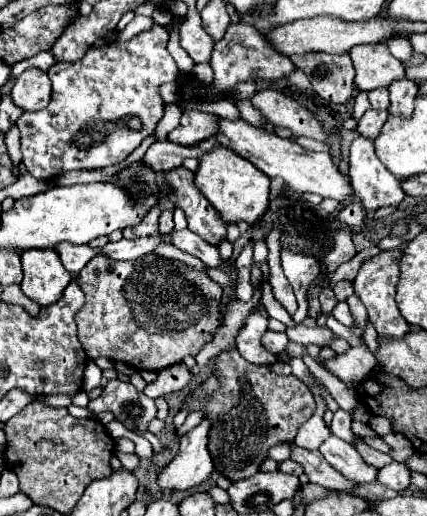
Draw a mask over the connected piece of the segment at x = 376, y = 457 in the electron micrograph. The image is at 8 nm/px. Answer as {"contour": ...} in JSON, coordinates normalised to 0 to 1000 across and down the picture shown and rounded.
{"contour":[[[831,847],[831,866],[836,866],[841,882],[850,886],[850,893],[855,893],[859,901],[878,905],[878,909],[892,909],[892,905],[902,905],[902,901],[911,901],[911,897],[920,893],[906,878],[892,878],[892,874],[869,870],[864,862],[855,862],[855,859],[850,859],[845,851],[836,851],[836,847]]]}

